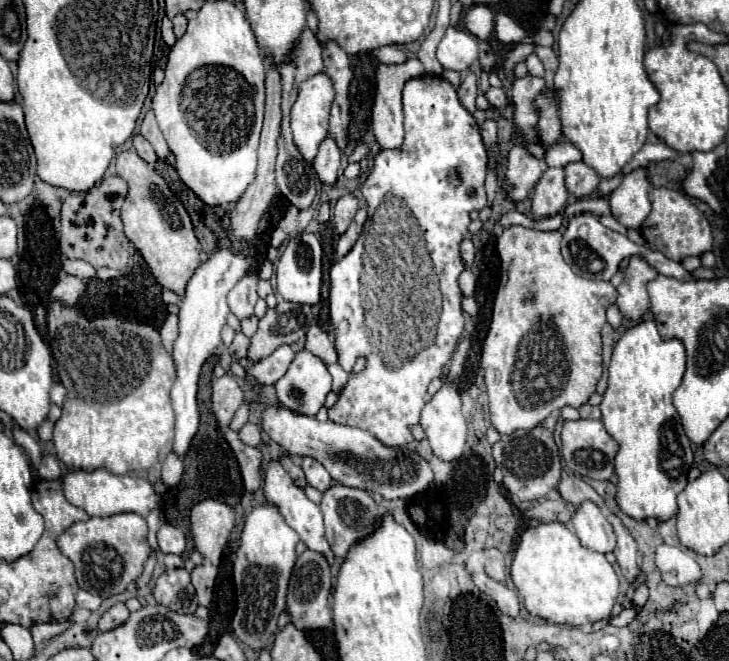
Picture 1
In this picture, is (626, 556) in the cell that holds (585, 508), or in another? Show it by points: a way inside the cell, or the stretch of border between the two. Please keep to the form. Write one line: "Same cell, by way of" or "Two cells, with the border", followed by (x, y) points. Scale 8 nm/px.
Two cells, with the border (607, 513), (607, 520), (611, 523), (611, 526), (614, 528), (617, 539), (615, 551), (611, 555)

